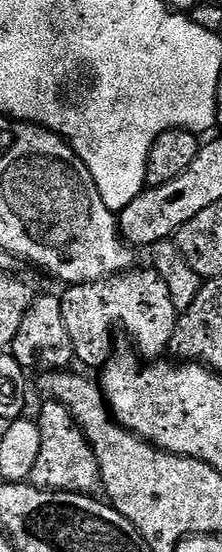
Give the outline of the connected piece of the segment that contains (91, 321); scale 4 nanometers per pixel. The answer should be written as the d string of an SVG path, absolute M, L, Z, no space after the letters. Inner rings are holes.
M134 269L132 271L125 271L122 275L112 275L106 279L100 279L94 283L75 283L64 288L65 292L60 292L59 298L63 305L63 322L67 324L67 333L71 333L71 345L73 346L73 354L76 362L79 364L86 363L89 367L94 369L100 369L105 366L105 362L108 361L111 352L114 350L115 344L113 344L113 327L122 327L131 338L134 339L136 350L140 352L146 360L157 361L162 358L161 355L164 351L170 350L173 338L175 337L175 325L177 324L178 311L175 309L175 304L171 301L171 293L167 290L167 284L163 282L163 277L159 277L159 273L152 269L146 269L146 271L140 271L140 269Z

